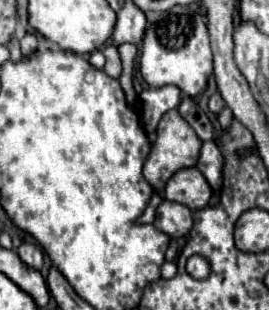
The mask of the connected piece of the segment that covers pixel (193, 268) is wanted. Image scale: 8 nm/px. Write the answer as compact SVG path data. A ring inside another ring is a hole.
M193 255L187 261L186 271L196 279L205 279L210 274L210 265L204 257Z

